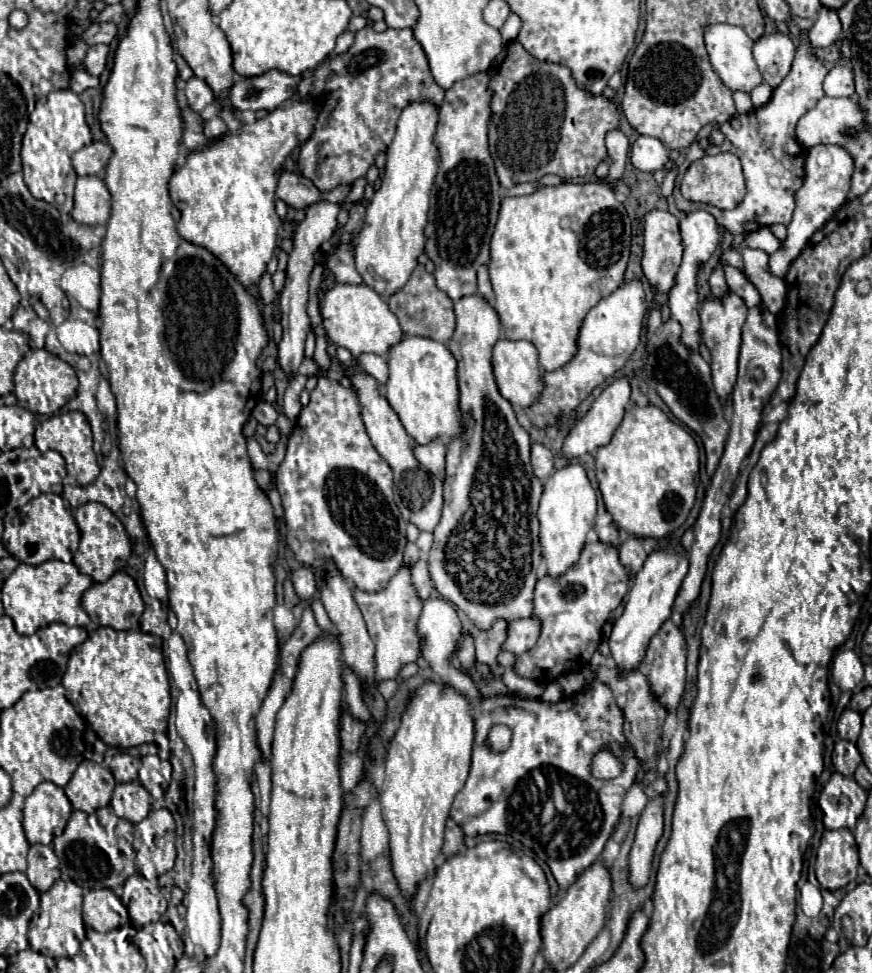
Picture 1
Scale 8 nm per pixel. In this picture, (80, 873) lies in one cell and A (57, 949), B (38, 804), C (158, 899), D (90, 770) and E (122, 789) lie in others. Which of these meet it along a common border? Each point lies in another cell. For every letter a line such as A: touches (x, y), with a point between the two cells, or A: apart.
A: touches (74, 882)
B: touches (64, 828)
C: touches (127, 879)
D: touches (90, 813)
E: touches (120, 816)

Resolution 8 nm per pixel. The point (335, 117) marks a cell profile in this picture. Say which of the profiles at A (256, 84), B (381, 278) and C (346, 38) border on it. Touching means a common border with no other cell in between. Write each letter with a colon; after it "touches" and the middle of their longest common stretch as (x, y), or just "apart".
A: touches (297, 86)
B: touches (401, 111)
C: touches (345, 51)

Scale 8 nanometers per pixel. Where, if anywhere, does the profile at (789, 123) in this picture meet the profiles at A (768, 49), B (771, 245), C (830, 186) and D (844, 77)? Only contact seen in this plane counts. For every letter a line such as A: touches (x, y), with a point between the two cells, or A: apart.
A: touches (790, 67)
B: touches (757, 230)
C: touches (798, 188)
D: touches (823, 81)

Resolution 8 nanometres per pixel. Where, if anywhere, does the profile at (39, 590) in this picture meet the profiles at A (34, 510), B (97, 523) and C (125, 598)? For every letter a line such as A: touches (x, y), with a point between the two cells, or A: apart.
A: touches (45, 561)
B: touches (83, 572)
C: touches (83, 608)

